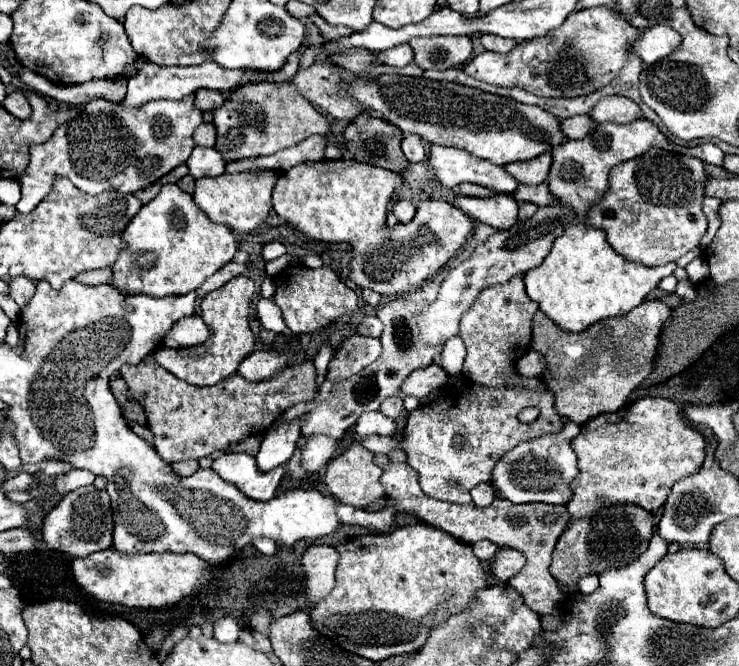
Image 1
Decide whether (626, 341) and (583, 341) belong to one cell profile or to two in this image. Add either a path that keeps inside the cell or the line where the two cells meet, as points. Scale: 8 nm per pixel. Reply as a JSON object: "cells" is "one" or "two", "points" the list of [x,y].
{"cells":"one","points":[[604,342]]}

